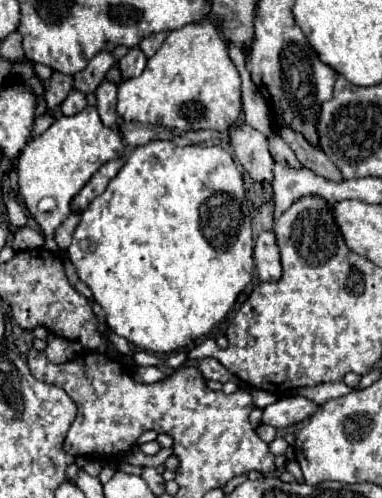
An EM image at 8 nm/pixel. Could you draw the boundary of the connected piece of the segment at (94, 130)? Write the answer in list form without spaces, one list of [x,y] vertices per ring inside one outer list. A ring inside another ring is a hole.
[[[94,106],[84,108],[74,116],[62,116],[56,120],[44,134],[30,140],[24,152],[18,158],[18,194],[24,200],[28,212],[38,222],[46,236],[46,248],[58,250],[54,242],[54,230],[64,222],[64,218],[72,212],[72,198],[84,188],[84,184],[98,172],[98,168],[124,152],[124,142],[120,132],[106,128],[100,122],[100,116]],[[44,196],[52,196],[58,200],[58,208],[48,214],[40,214],[36,210],[38,202]]]

